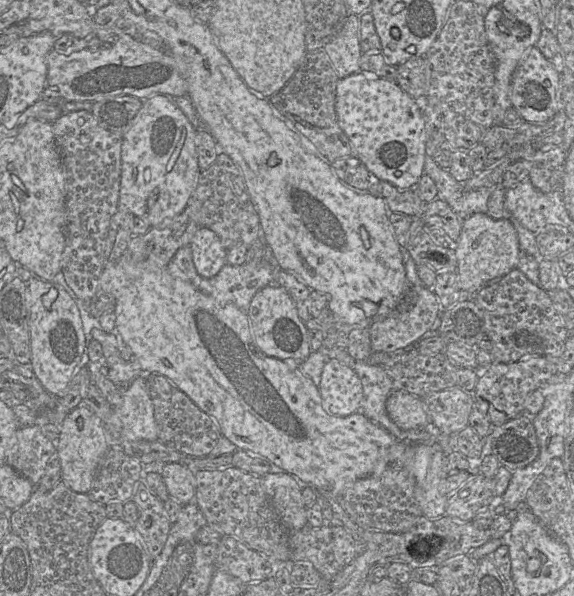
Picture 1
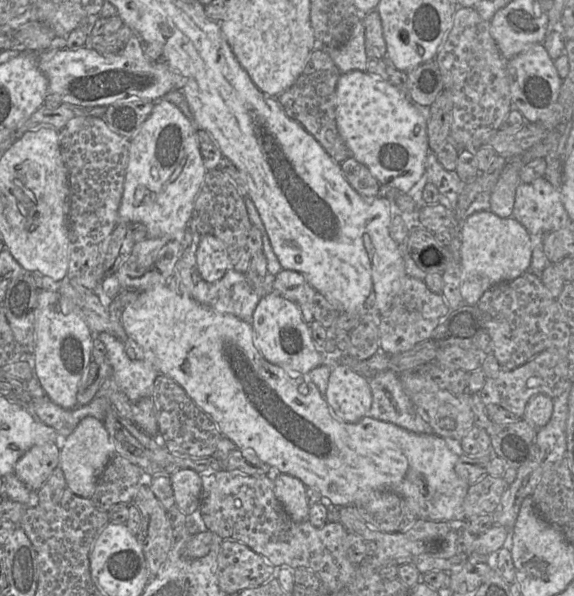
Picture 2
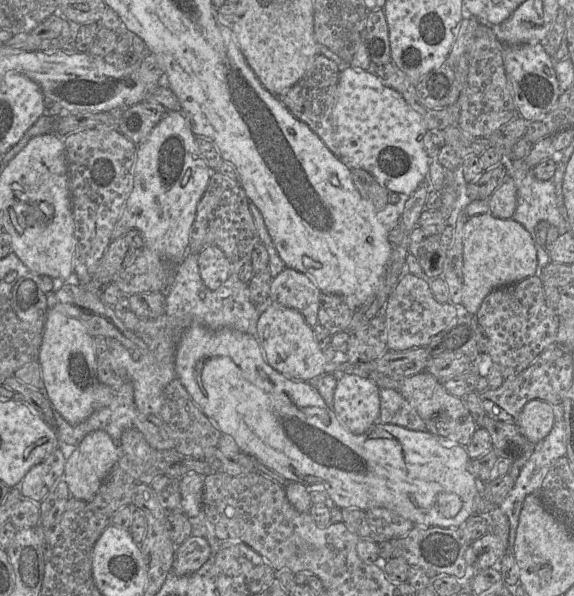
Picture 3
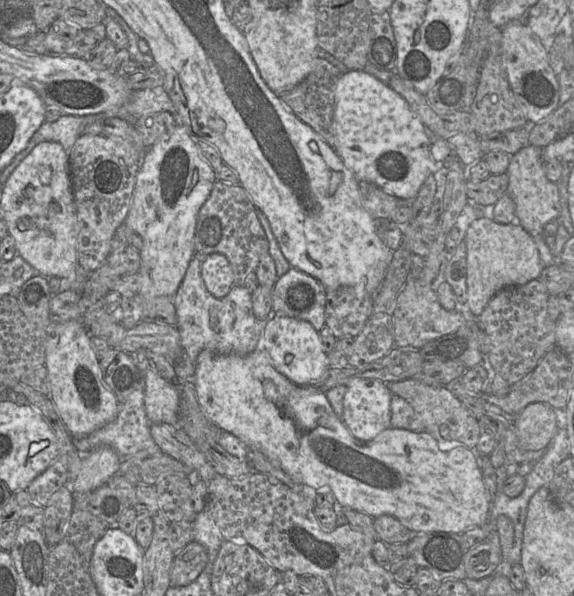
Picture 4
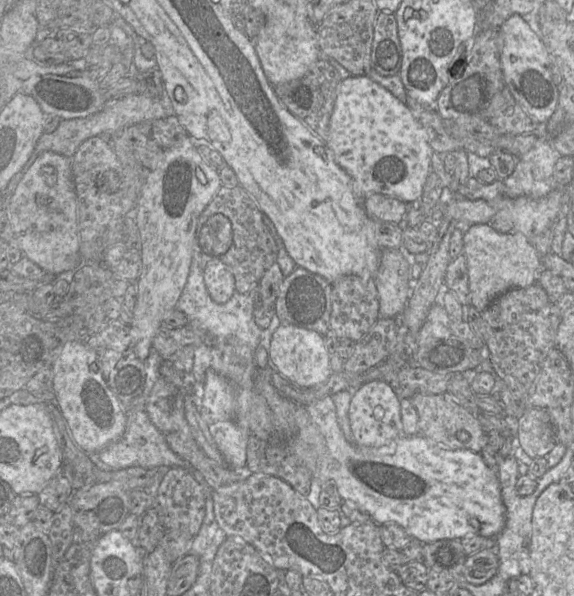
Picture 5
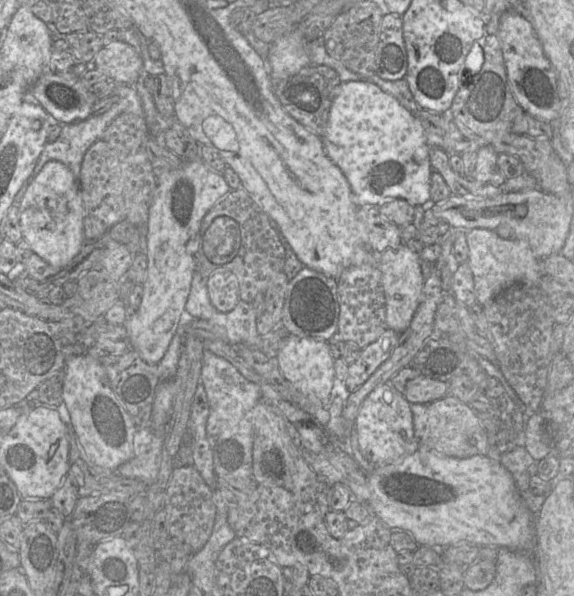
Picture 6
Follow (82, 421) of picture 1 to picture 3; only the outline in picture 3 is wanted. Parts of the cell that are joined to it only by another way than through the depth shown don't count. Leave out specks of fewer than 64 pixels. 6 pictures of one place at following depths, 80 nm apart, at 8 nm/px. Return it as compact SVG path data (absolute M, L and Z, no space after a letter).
M105 431L88 433L78 446L68 450L63 478L70 494L79 500L89 502L99 490L103 480L121 457L121 450Z

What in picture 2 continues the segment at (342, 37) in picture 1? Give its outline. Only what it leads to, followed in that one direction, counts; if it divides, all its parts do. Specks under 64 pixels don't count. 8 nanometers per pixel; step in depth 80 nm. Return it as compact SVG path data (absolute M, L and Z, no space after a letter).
M358 21L355 24L345 44L328 49L328 55L341 73L352 70L366 71L368 56L365 51L365 26L363 21Z

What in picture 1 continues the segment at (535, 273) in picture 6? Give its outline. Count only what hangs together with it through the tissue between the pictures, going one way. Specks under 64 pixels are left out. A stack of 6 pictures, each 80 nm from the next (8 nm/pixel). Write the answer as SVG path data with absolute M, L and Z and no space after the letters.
M476 213L464 220L456 242L458 284L463 299L473 297L489 283L516 269L520 259L517 232L509 219L493 219L487 213Z

